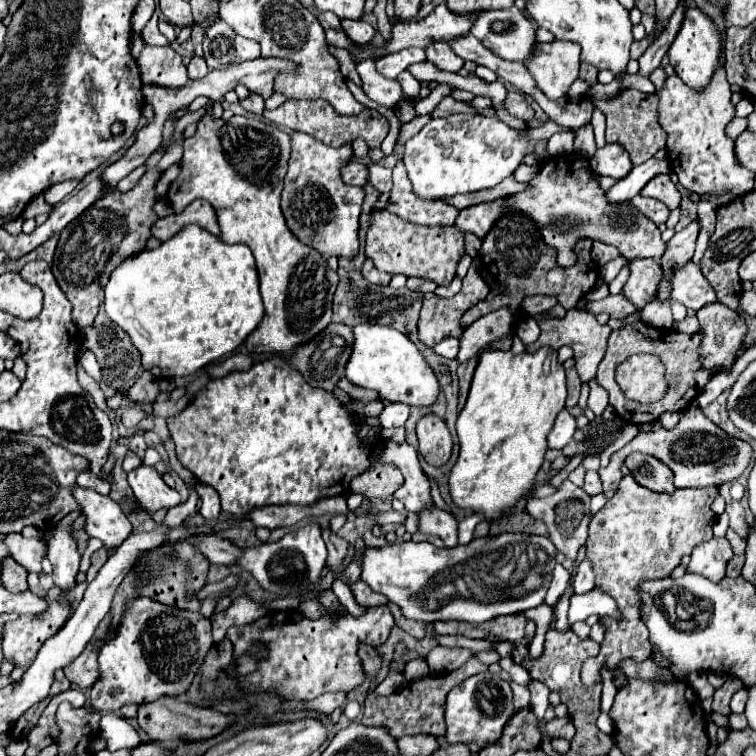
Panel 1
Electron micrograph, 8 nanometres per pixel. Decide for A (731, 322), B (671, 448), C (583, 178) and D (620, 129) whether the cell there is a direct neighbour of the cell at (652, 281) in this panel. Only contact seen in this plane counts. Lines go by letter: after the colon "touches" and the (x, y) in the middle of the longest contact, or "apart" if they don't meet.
A: apart
B: apart
C: touches (644, 258)
D: apart

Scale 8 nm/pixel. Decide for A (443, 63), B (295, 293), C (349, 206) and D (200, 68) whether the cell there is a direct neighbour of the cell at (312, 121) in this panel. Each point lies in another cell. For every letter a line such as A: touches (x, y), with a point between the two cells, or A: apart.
A: apart
B: touches (275, 124)
C: touches (320, 140)
D: apart

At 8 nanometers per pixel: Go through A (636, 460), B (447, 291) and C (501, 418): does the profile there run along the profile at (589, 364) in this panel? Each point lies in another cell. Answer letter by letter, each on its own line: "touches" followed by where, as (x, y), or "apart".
A: apart
B: apart
C: touches (541, 347)

